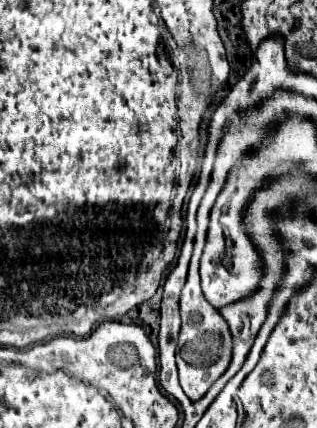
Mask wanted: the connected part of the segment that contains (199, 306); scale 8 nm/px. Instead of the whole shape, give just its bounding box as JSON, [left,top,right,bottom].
[176,229,232,401]

